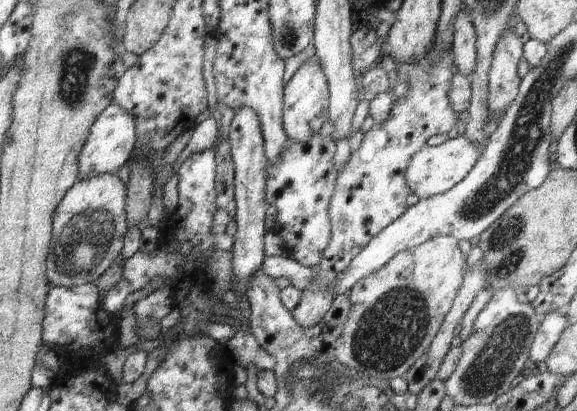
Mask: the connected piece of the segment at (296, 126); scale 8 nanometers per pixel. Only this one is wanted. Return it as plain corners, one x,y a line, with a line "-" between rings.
306,59
298,71
294,73
288,85
284,87
283,100
283,125
287,137
294,139
296,143
308,141
308,137
316,135
324,123
329,119
329,90
328,81
321,64

